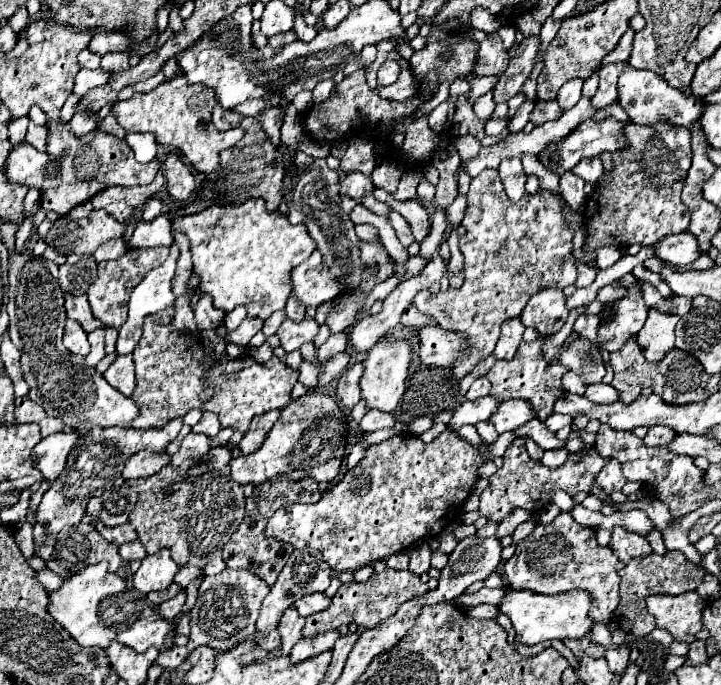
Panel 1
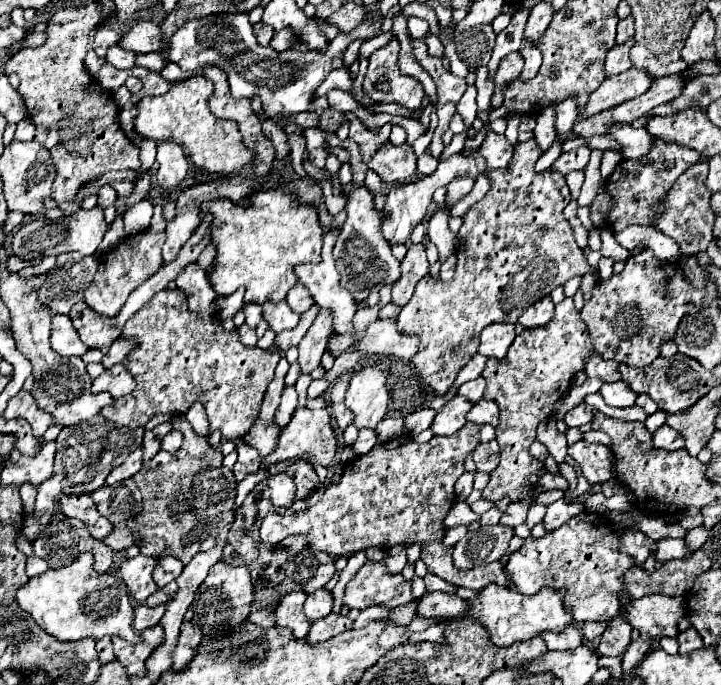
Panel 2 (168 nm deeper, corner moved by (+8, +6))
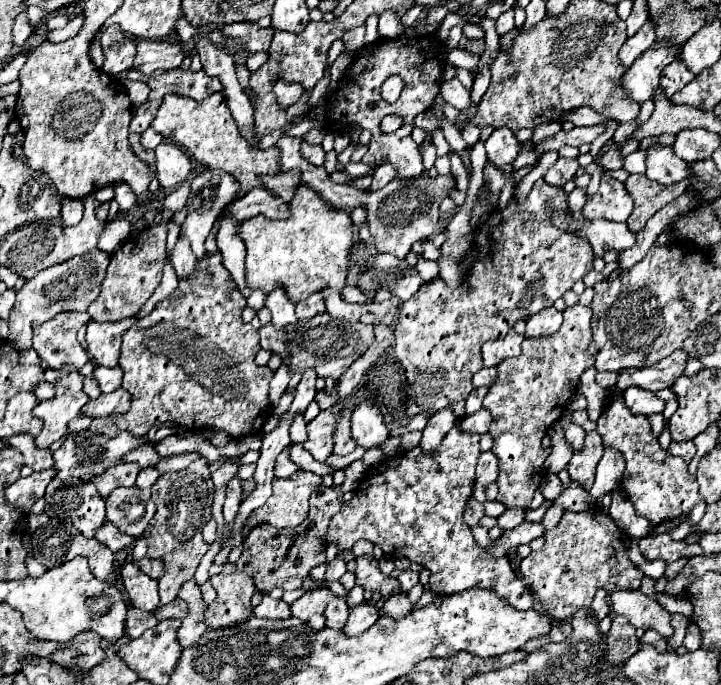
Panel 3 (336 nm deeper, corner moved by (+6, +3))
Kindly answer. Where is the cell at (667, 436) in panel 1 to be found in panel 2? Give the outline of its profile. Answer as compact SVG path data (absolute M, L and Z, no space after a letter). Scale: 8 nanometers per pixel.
M664 424L660 430L654 432L654 446L662 448L662 450L680 450L684 448L684 436L680 432L676 432L674 428L670 428L668 424Z

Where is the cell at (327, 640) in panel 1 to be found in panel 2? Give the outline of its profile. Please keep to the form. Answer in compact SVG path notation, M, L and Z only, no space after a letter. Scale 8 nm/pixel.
M330 614L318 622L312 624L306 640L310 644L318 644L318 642L324 642L324 640L330 640L332 636L338 636L346 630L352 628L352 620L348 616L342 616L342 614Z

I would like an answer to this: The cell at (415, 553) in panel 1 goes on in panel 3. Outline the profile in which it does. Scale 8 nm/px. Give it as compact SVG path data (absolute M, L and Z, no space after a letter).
M402 571L402 573L398 575L398 581L400 581L400 585L402 585L402 591L406 593L406 591L410 591L410 589L418 583L418 573L416 573L416 571Z

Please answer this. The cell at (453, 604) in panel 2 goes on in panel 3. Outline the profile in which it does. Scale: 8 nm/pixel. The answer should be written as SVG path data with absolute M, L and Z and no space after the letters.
M406 593L392 595L382 607L380 607L380 617L392 617L392 619L402 619L414 609L412 601L406 597Z

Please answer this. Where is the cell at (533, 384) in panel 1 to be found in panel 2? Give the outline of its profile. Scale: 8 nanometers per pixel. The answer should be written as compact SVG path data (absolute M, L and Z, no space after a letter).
M564 298L556 306L556 314L550 324L540 328L528 328L516 336L506 358L488 360L482 372L486 380L484 398L494 400L500 406L500 422L496 426L496 440L500 444L500 464L490 474L490 482L482 496L496 502L498 496L518 500L520 494L534 490L546 468L530 454L530 444L536 440L536 428L541 421L550 418L555 404L572 386L576 372L586 368L588 356L594 354L588 328L580 318L572 298Z

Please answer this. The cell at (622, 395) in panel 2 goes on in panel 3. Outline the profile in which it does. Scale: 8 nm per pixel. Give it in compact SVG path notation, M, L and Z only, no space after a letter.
M628 387L626 391L622 391L622 399L626 403L626 407L634 413L634 415L648 415L648 413L662 413L664 411L664 401L658 399L654 393L638 389L638 387Z

